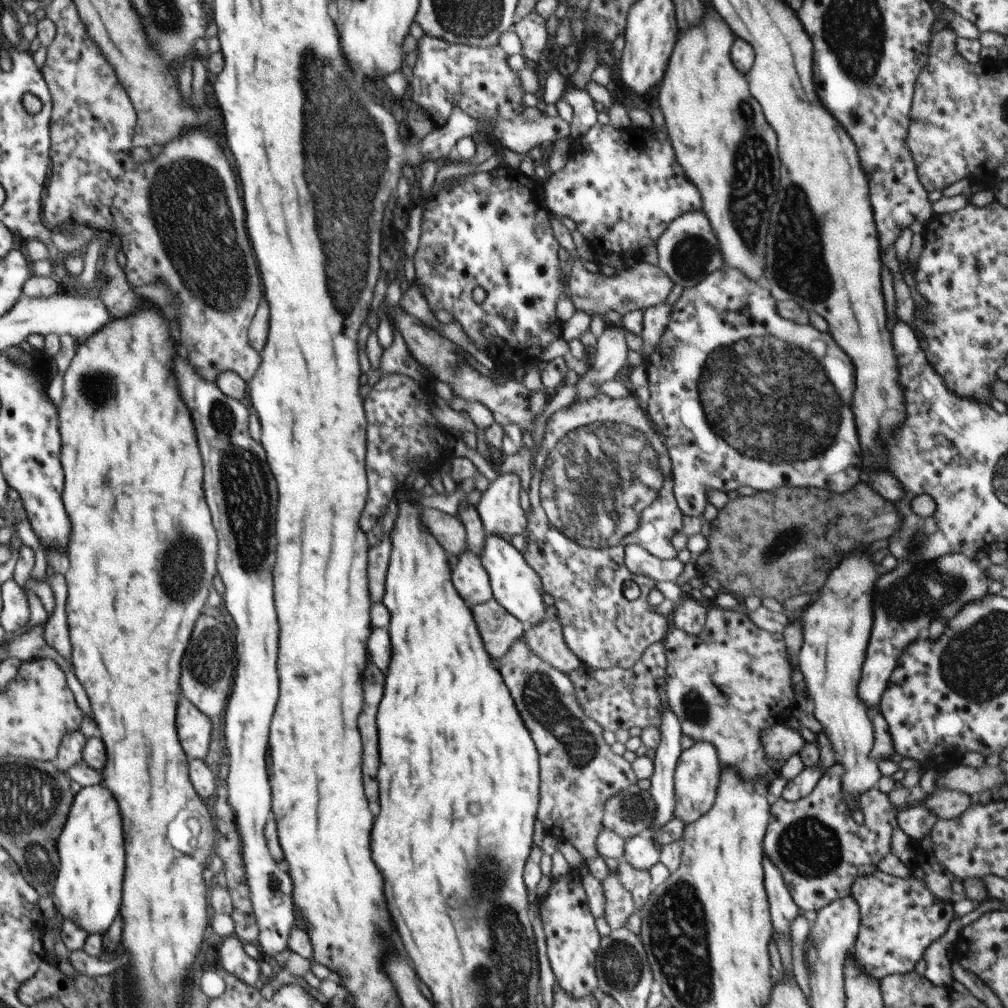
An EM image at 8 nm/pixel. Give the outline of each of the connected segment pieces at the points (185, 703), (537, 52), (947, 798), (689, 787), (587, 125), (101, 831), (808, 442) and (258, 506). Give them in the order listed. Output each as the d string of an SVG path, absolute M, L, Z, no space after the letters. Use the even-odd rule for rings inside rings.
M180 700L180 740L188 748L188 756L204 760L212 736L210 720L190 700Z
M533 12L531 16L516 21L514 32L522 42L522 56L535 63L542 60L542 55L548 48L549 35L542 16Z
M937 789L933 791L923 804L926 804L938 819L958 818L972 803L974 798L962 792L949 789Z
M696 741L689 750L683 750L680 754L673 775L673 788L675 791L674 816L680 818L684 825L696 822L700 816L704 816L716 799L718 788L718 774L722 765L718 759L716 748L705 741Z
M572 84L567 85L564 100L573 109L573 118L569 125L570 136L575 141L584 136L584 133L588 132L598 122L596 108L594 108L595 101L590 97L586 89L578 90Z
M100 785L82 787L76 794L71 814L67 816L66 826L58 837L56 848L60 866L52 888L52 902L60 917L72 920L76 926L92 934L104 935L108 926L120 912L122 904L122 880L124 880L124 832L122 832L122 816L120 808L116 808L114 794Z
M724 266L721 270L716 270L715 272L709 273L708 276L705 277L705 280L702 280L697 286L688 287L685 289L682 294L680 294L680 298L678 300L674 300L672 302L672 306L670 308L670 321L668 322L668 326L666 326L666 330L664 330L664 334L662 334L662 338L660 338L660 343L656 348L654 348L654 352L645 359L645 367L646 372L648 374L648 388L650 390L650 398L648 402L644 405L647 417L653 424L655 431L661 437L662 442L664 442L664 446L668 448L667 452L669 453L669 458L671 460L671 468L672 468L672 478L674 480L673 494L675 500L677 502L677 506L680 508L680 511L683 515L687 515L690 517L702 517L706 504L708 503L708 496L706 496L706 490L708 488L712 488L713 490L720 490L721 492L728 493L731 491L737 491L738 488L742 488L743 486L750 486L756 491L774 491L780 489L784 486L816 486L816 488L824 488L824 490L830 490L830 492L836 492L836 494L844 494L844 492L848 492L848 490L852 490L854 486L856 486L856 482L860 480L860 474L862 474L862 450L860 450L860 442L858 442L858 432L856 432L856 426L854 426L854 414L850 412L850 400L852 400L852 392L854 392L854 366L852 366L852 362L850 362L850 358L846 356L846 354L842 354L842 350L838 348L838 344L832 340L832 336L830 334L822 334L822 332L818 332L816 328L812 328L812 326L800 326L800 324L796 324L796 322L790 322L788 319L784 319L776 310L776 301L770 294L768 288L766 288L766 283L764 281L754 282L754 280L750 280L748 276L744 276L744 274L736 268ZM690 450L690 454L692 454L692 462L684 462L684 460L680 460L680 456L682 456L682 452L688 452Z
M180 356L176 358L176 376L180 376L180 384L184 384L184 400L188 400L188 404L192 404L192 412L196 412L196 424L200 424L200 444L204 444L204 460L208 460L208 476L204 476L204 492L208 492L208 504L212 504L212 516L216 516L216 528L220 528L220 562L217 564L219 574L224 580L224 604L226 604L226 610L229 612L230 621L234 621L236 626L236 650L237 650L237 663L240 664L240 672L236 672L236 692L232 692L232 704L228 704L228 716L226 718L226 749L230 756L230 770L228 772L228 778L226 779L226 786L228 789L228 804L232 805L234 810L234 820L236 823L236 830L238 830L238 836L240 836L240 848L242 848L244 859L244 870L247 872L248 890L250 892L250 899L252 903L252 912L256 917L256 924L259 924L259 940L257 945L261 951L262 957L268 961L274 963L274 959L278 954L289 952L288 938L290 938L290 930L295 922L295 906L292 900L293 882L291 876L287 873L284 865L276 862L268 850L266 838L264 836L264 828L266 822L268 822L270 816L272 816L271 800L272 790L270 786L270 778L268 771L266 770L266 763L264 758L267 756L268 750L268 728L270 728L270 720L272 720L272 714L274 714L274 706L278 702L278 672L276 672L276 654L278 654L278 620L276 620L276 610L274 610L274 580L272 580L272 568L276 564L276 536L274 536L274 520L276 520L276 502L278 502L278 496L276 496L276 480L268 468L268 462L266 462L266 456L264 456L264 448L252 440L252 436L248 434L248 410L244 404L236 402L236 399L232 397L226 398L226 394L218 387L217 384L210 384L206 382L204 378L200 378L190 362L182 360Z

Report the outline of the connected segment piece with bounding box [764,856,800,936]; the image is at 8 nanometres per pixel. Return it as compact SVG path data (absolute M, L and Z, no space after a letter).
M768 856L764 858L764 872L766 872L765 890L772 928L777 934L790 936L791 923L799 916L800 908L792 900L780 868Z

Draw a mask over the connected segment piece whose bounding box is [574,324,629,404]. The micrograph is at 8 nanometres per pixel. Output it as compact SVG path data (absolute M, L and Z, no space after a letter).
M609 324L605 332L597 338L597 344L590 349L592 364L586 373L578 376L575 384L574 402L582 404L600 393L600 384L617 379L620 370L628 365L628 346L625 328Z

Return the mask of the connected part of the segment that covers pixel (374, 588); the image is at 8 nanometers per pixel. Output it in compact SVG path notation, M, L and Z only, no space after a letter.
M384 538L382 544L368 550L368 580L370 580L370 596L372 602L382 602L384 596L384 580L388 570L392 550L391 538Z

